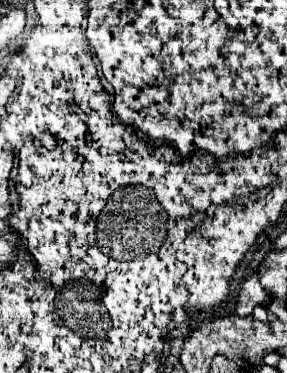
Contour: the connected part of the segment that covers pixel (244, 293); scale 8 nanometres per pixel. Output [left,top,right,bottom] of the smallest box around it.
[236,275,270,315]

